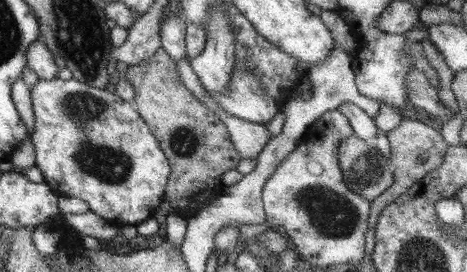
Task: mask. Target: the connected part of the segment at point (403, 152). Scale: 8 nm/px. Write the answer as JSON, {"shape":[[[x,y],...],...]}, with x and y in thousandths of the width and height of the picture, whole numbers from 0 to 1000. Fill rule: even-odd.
{"shape":[[[867,415],[850,474],[827,485],[837,540],[837,603],[842,610],[844,669],[833,695],[794,739],[790,790],[786,801],[786,842],[801,846],[812,809],[816,772],[833,754],[833,743],[863,717],[876,691],[893,673],[914,636],[936,621],[951,596],[951,570],[959,544],[957,522],[949,511],[942,482],[901,449],[891,430]]]}

